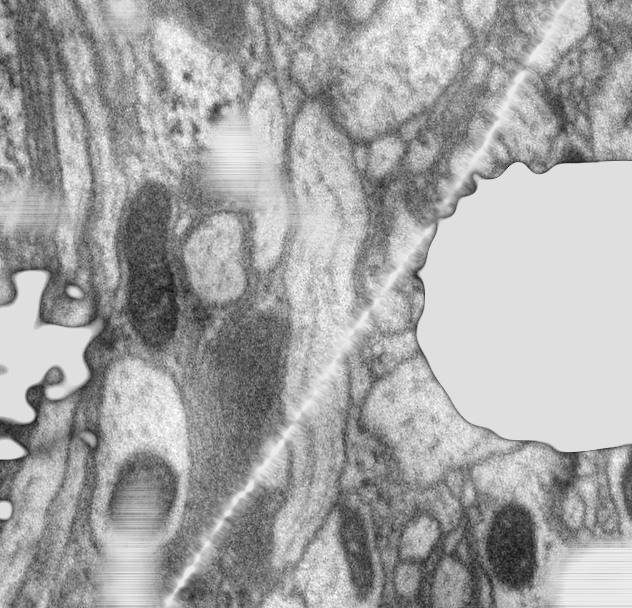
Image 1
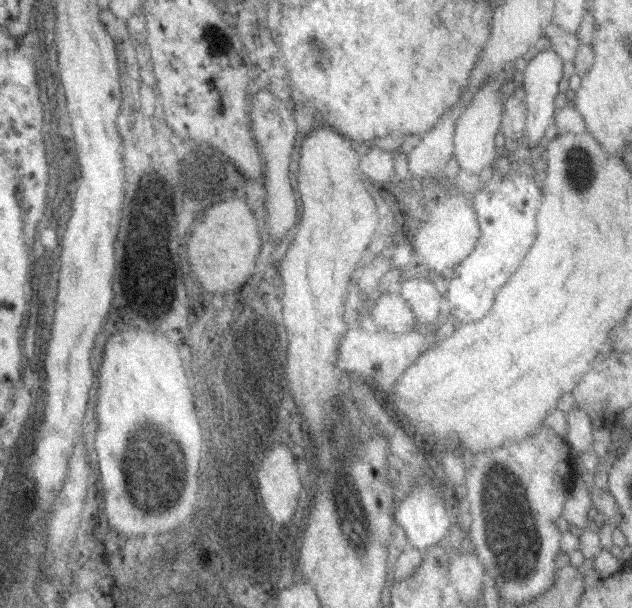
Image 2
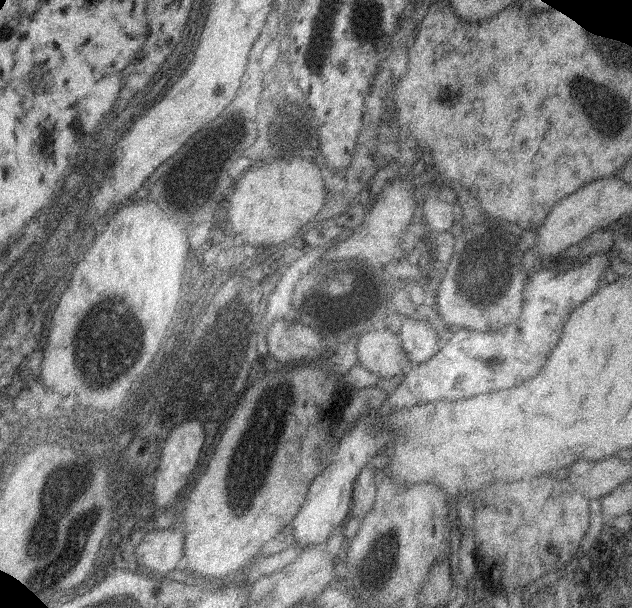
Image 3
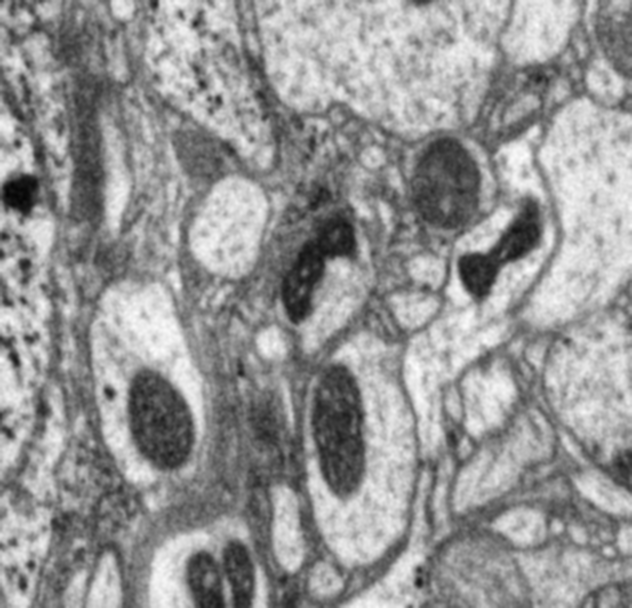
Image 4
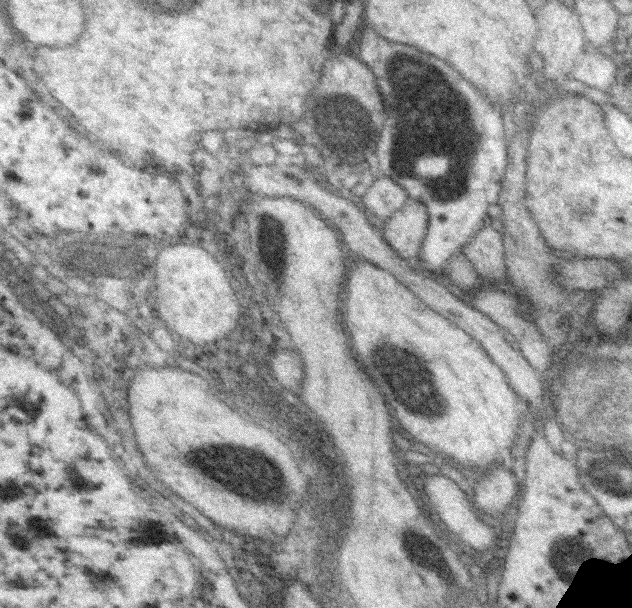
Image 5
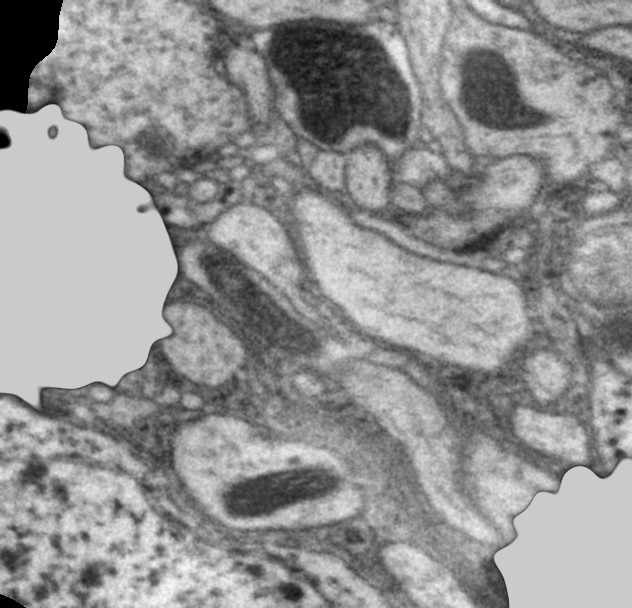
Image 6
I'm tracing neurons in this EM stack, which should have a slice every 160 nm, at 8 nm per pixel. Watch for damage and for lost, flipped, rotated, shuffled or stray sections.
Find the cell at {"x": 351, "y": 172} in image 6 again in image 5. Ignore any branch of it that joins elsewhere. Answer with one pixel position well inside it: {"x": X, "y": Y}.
{"x": 404, "y": 233}

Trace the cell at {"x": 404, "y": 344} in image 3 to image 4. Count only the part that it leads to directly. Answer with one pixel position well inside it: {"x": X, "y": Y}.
{"x": 425, "y": 271}

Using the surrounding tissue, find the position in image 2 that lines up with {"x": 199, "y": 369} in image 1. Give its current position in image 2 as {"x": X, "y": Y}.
{"x": 202, "y": 363}

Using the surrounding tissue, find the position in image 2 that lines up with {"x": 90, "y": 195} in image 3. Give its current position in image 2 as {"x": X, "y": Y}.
{"x": 66, "y": 328}

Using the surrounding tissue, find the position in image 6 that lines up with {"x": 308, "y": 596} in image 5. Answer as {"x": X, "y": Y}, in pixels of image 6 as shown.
{"x": 433, "y": 572}

